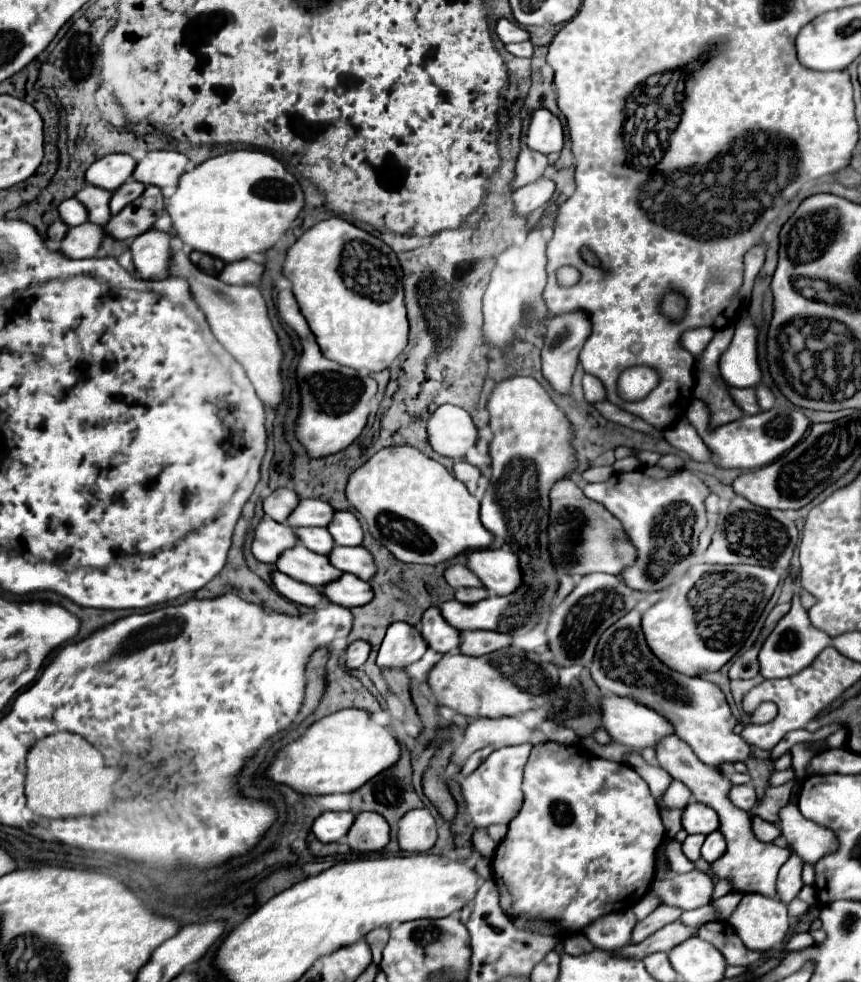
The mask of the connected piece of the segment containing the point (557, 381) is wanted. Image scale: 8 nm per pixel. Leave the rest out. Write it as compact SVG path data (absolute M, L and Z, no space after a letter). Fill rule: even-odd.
M567 313L561 315L559 319L555 317L549 325L547 325L547 337L543 341L543 351L541 351L541 359L543 359L543 375L549 381L549 385L561 393L561 395L569 395L571 393L571 377L575 373L577 367L577 357L579 351L583 347L583 343L589 337L589 317L583 313Z

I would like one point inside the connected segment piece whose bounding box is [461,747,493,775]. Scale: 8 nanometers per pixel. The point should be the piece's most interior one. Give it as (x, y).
(478, 757)

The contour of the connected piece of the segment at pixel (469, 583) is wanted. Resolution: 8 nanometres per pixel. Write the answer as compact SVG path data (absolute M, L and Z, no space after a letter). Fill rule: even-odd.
M451 565L445 571L445 581L453 589L459 589L459 587L481 587L481 581L465 565Z

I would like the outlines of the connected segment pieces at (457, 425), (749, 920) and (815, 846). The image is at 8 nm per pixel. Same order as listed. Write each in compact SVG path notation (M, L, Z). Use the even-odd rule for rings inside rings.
M441 405L427 421L427 435L435 453L463 459L467 449L477 441L477 427L465 409L455 405Z
M745 893L729 923L747 949L767 951L781 945L789 931L787 905L759 893Z
M787 803L785 807L781 807L779 827L781 835L789 841L791 849L811 865L815 865L823 855L837 849L835 835L829 829L805 819L799 813L797 803Z

